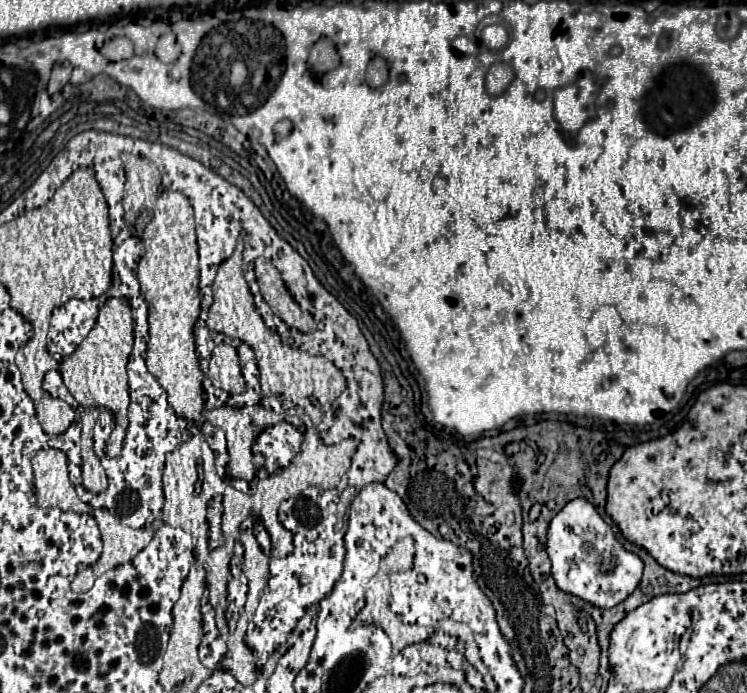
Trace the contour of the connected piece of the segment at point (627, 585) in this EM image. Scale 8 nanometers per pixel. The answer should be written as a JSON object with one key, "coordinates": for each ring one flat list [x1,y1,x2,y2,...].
{"coordinates":[[584,498,570,500,550,520,546,532,546,552,552,562,552,578,556,586,598,608,612,608,624,602,636,590,644,568,636,554,626,554,622,544,614,538,612,528]]}

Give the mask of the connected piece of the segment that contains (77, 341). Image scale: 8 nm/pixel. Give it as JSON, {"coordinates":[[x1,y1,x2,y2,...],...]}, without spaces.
{"coordinates":[[108,296,87,302,71,299,55,308,51,317,51,356,57,361,73,353,94,327,100,306]]}

